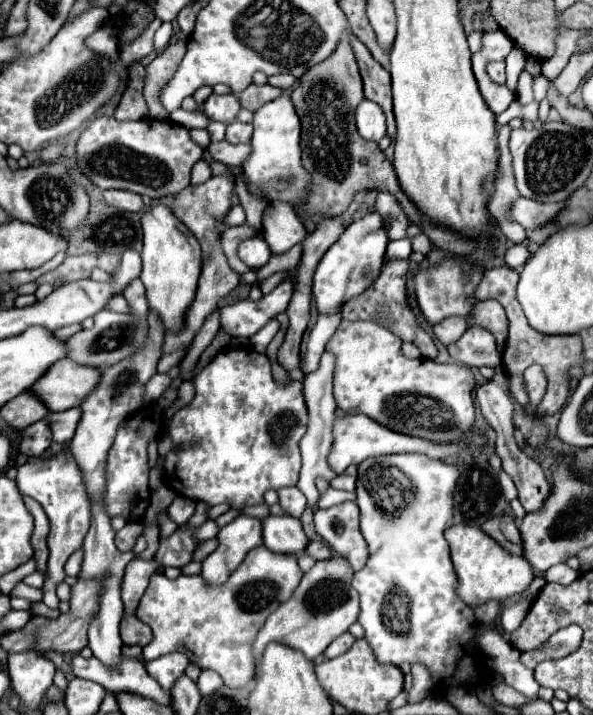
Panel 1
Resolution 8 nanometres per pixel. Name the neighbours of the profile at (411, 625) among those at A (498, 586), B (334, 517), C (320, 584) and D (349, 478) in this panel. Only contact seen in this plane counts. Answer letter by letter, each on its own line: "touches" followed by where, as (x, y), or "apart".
A: touches (453, 568)
B: touches (363, 537)
C: touches (357, 595)
D: touches (356, 478)

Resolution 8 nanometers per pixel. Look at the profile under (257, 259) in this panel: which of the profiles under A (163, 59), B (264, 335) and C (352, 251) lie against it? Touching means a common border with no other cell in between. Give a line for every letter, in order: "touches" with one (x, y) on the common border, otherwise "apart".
A: apart
B: apart
C: apart

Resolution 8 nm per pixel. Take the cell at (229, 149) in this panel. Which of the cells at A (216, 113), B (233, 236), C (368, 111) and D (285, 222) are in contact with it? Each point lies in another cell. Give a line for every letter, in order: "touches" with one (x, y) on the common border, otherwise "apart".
A: apart
B: apart
C: apart
D: apart

